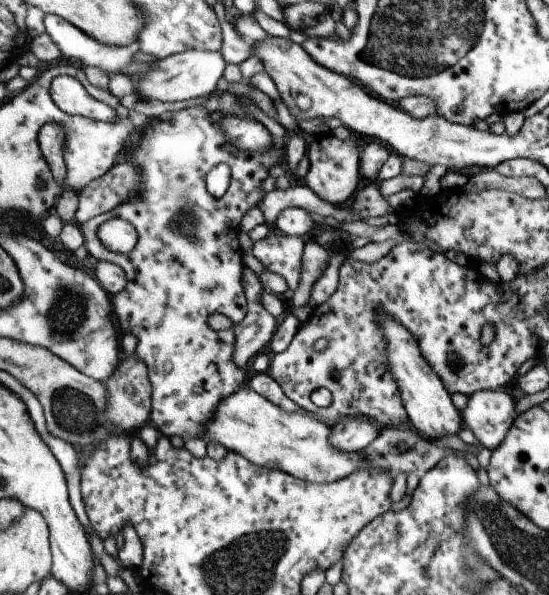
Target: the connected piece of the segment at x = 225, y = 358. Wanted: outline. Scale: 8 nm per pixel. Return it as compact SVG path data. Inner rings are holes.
M216 90L212 96L205 98L204 103L175 110L171 119L159 120L151 125L137 137L139 142L129 159L142 177L139 193L81 226L93 260L116 263L128 274L128 287L112 296L116 318L119 318L121 334L128 332L137 338L137 357L149 367L150 380L154 386L152 422L163 435L180 443L195 437L203 439L218 407L243 385L248 385L245 378L252 375L250 368L243 370L234 360L237 337L233 326L239 325L248 312L243 279L245 253L239 235L245 214L264 200L266 192L263 191L263 181L269 177L271 167L285 167L287 143L286 139L274 137L275 143L270 150L257 153L243 151L235 142L228 140L222 128L222 119L229 115L254 120L253 115L244 113L247 109L243 110L245 105L251 104L254 103L247 97ZM221 162L231 166L232 180L229 191L218 198L208 190L208 174ZM113 218L130 221L137 228L137 245L128 254L107 251L99 239L98 229ZM213 313L225 315L233 326L228 330L213 331L209 327L209 317Z

